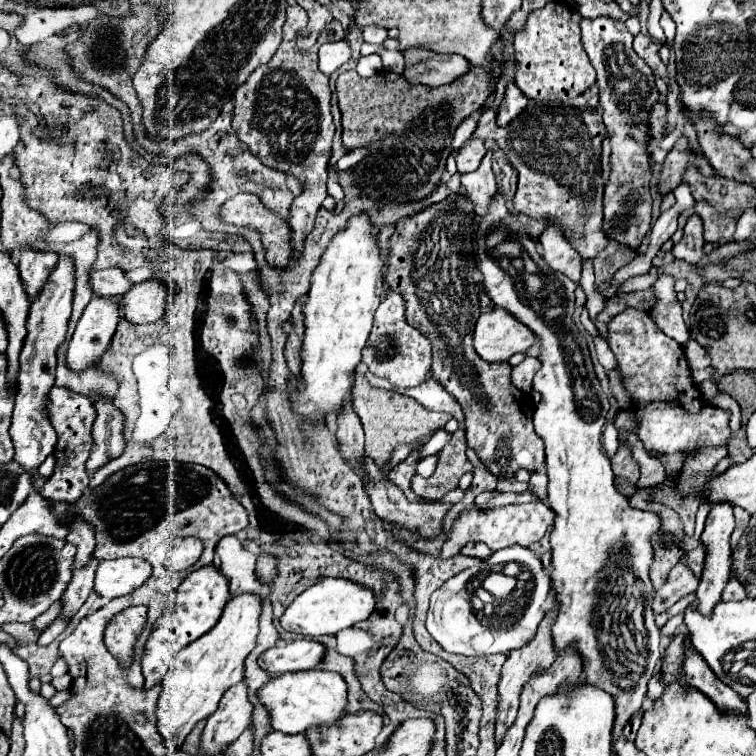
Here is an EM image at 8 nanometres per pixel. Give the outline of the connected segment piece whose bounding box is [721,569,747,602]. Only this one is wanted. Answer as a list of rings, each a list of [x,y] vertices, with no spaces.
[[[732,569],[732,571],[730,571],[729,581],[724,591],[722,592],[721,600],[725,602],[731,600],[740,601],[745,598],[747,597],[746,597],[744,586],[737,580],[736,571]]]

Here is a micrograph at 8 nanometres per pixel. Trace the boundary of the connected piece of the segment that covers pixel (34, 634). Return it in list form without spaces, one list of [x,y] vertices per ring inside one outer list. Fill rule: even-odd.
[[[8,623],[2,627],[4,633],[16,637],[16,647],[24,647],[30,643],[36,643],[40,639],[40,631],[34,629],[32,623]]]

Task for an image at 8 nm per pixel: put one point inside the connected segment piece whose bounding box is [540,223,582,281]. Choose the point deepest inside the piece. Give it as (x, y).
(557, 253)

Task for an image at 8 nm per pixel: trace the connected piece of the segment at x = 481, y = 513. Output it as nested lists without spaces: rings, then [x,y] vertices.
[[[538,501],[538,503],[524,503],[524,505],[504,505],[504,507],[490,507],[490,509],[482,509],[478,505],[470,505],[468,509],[460,511],[458,517],[454,519],[452,531],[448,535],[448,539],[444,541],[442,547],[442,557],[452,557],[456,553],[460,553],[462,545],[466,545],[468,541],[482,541],[486,543],[492,551],[498,551],[502,547],[510,547],[514,543],[520,545],[532,545],[534,541],[540,541],[546,531],[554,525],[556,521],[556,513],[552,513],[550,505]]]

